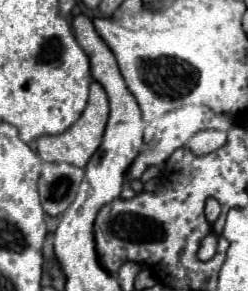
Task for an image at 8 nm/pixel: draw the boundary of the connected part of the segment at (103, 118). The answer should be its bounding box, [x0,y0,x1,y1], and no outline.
[37,81,109,167]

